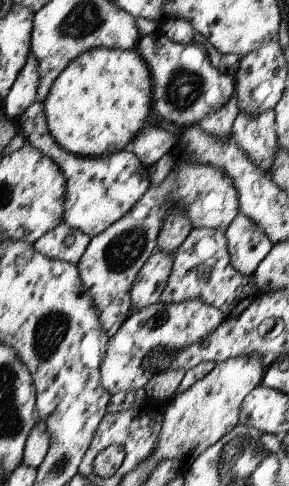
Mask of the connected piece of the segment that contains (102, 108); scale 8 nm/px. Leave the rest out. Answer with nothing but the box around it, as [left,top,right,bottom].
[44,48,152,158]

